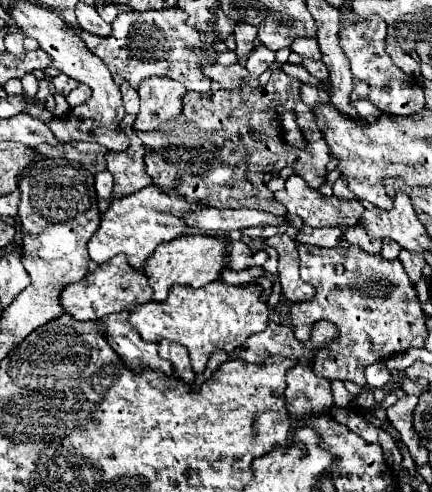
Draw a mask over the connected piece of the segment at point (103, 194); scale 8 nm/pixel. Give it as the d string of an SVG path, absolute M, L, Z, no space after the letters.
M107 171L97 173L95 175L95 189L97 189L97 195L99 195L97 207L103 213L111 205L111 199L113 199L113 195L111 195L111 191L113 191L113 177Z

